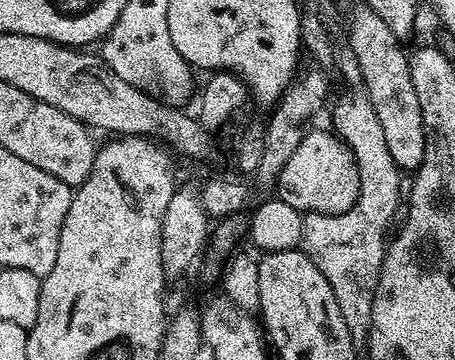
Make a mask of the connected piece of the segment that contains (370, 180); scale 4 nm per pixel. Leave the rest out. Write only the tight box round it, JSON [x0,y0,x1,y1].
[302,88,402,344]

